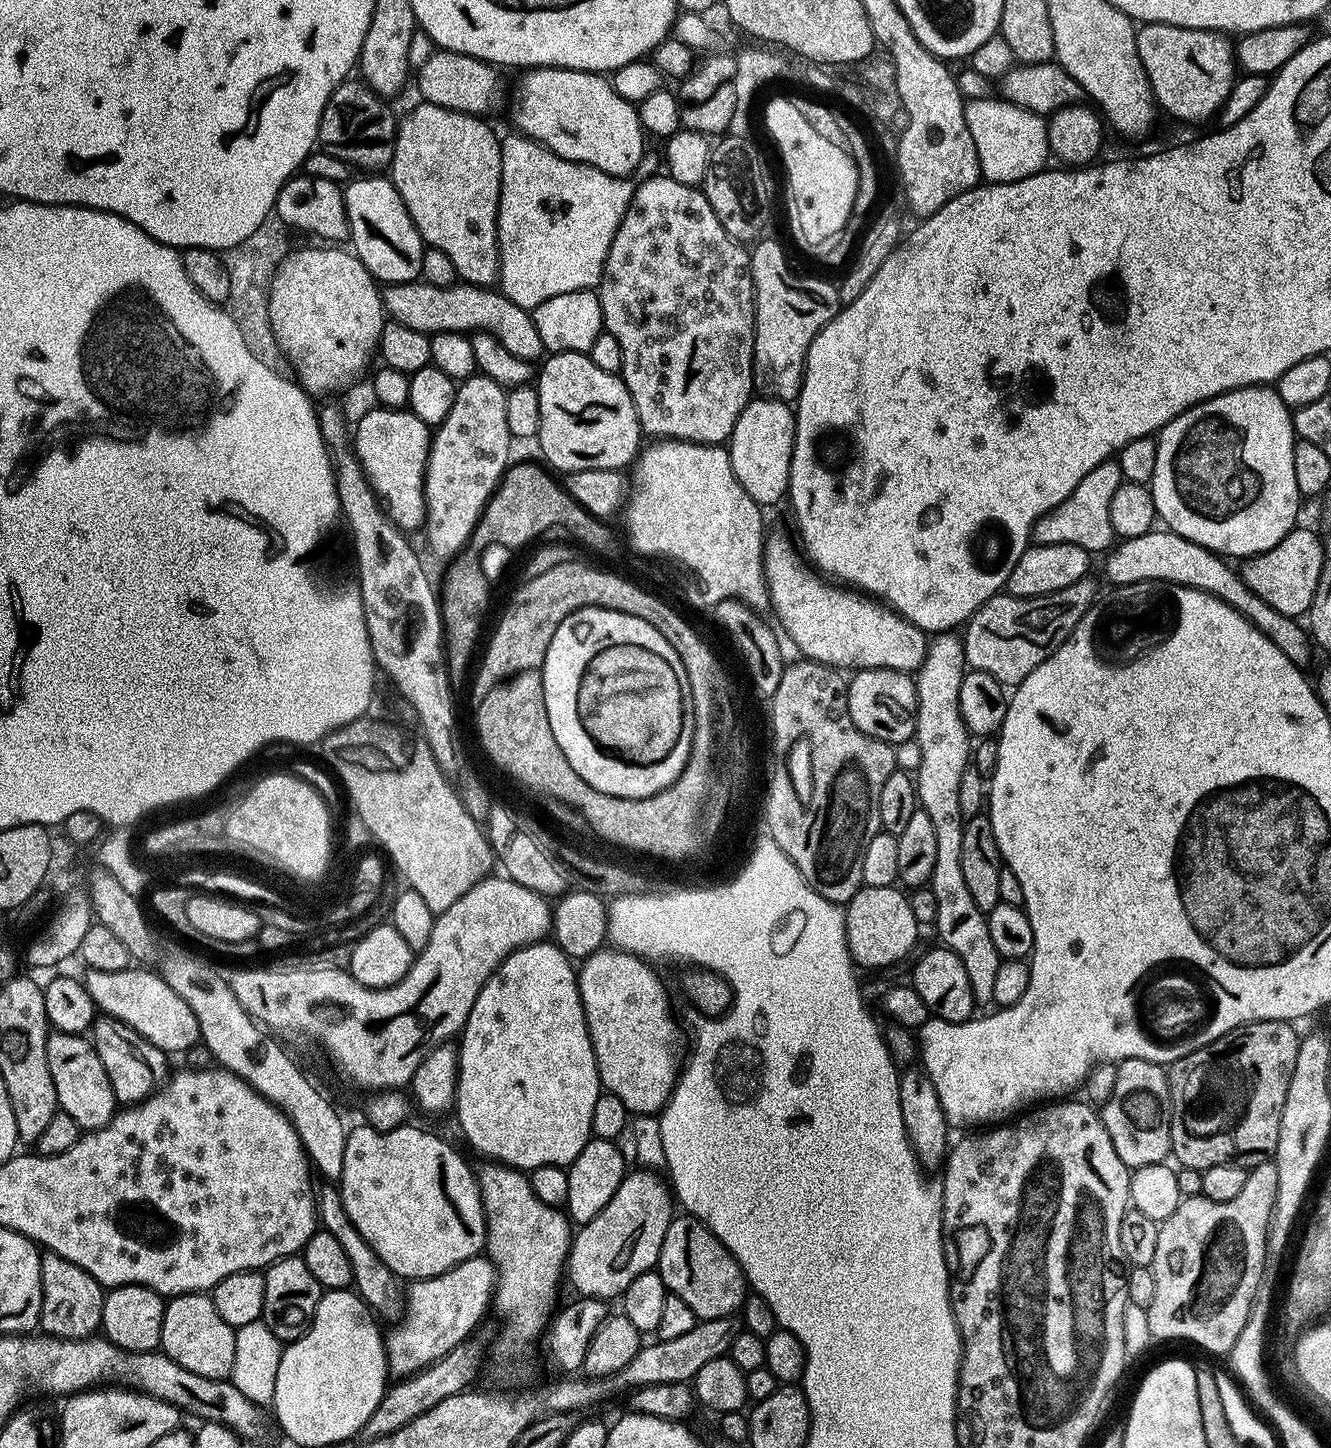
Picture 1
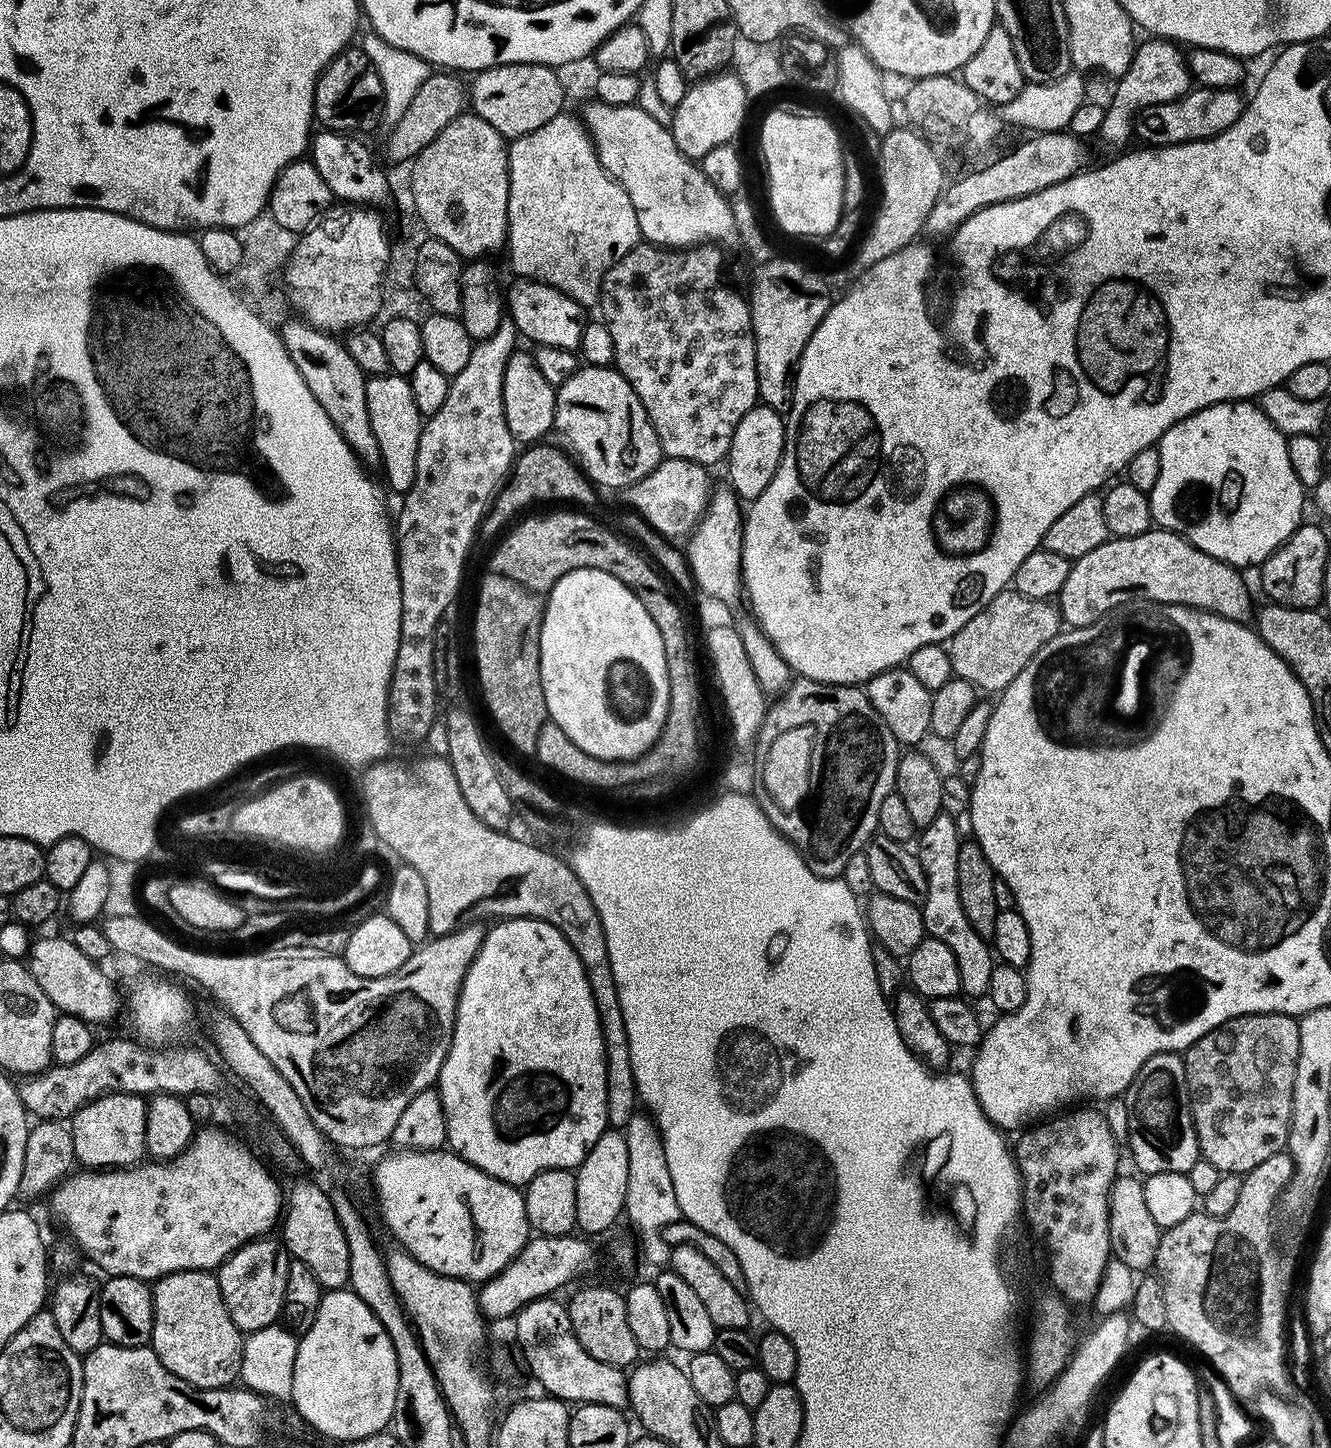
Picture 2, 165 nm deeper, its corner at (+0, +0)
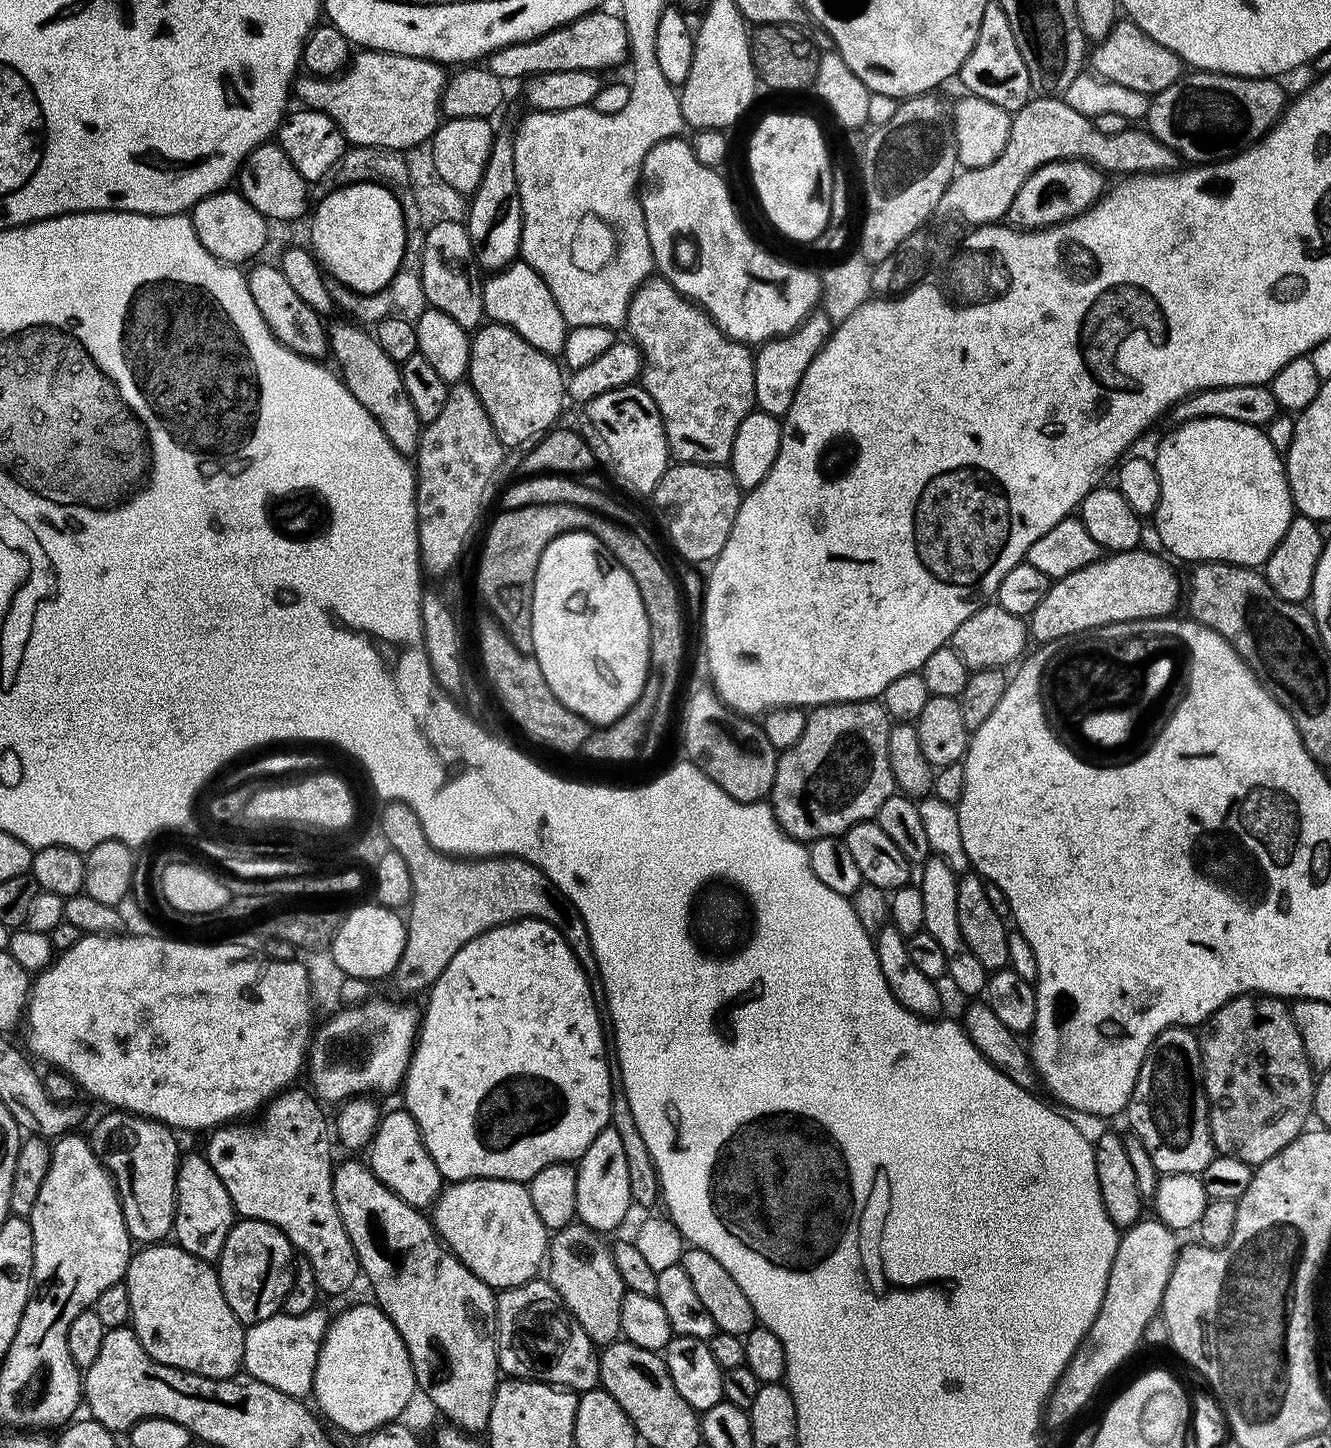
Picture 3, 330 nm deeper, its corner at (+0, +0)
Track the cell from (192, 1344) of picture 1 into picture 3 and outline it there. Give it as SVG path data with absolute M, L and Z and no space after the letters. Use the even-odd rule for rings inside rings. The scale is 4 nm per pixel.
M175 1242L144 1246L128 1263L123 1281L128 1290L130 1327L142 1342L146 1354L158 1362L183 1372L193 1372L211 1380L229 1380L241 1371L244 1362L245 1325L230 1310L222 1294L220 1273L209 1261L194 1258Z

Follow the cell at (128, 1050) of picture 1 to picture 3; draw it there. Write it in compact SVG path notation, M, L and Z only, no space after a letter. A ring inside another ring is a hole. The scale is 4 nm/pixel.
M196 1152L181 1155L180 1165L176 1171L176 1217L172 1223L175 1243L179 1244L182 1250L194 1254L194 1258L209 1262L219 1261L222 1254L222 1246L226 1246L226 1234L230 1234L238 1213L232 1206L232 1199L222 1186L222 1178L214 1174L214 1166L210 1166L207 1155Z

